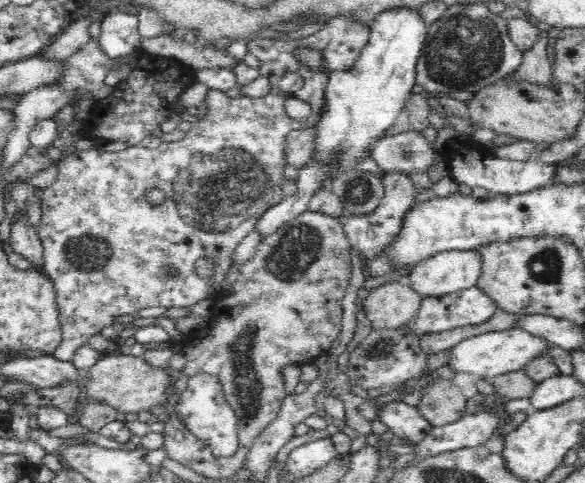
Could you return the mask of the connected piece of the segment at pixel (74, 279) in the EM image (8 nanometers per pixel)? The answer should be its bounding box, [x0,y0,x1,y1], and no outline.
[37,16,371,361]

